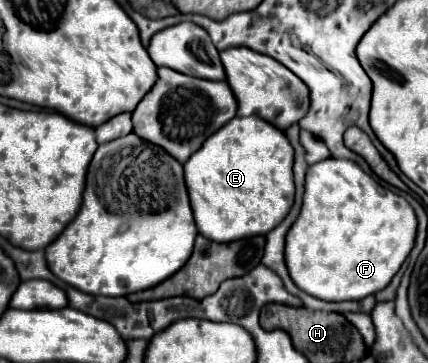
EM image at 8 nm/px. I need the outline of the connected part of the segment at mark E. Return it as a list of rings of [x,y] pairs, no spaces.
[[[256,115],[228,121],[184,163],[198,233],[216,243],[232,243],[272,231],[294,203],[292,163],[294,149],[272,123]]]

